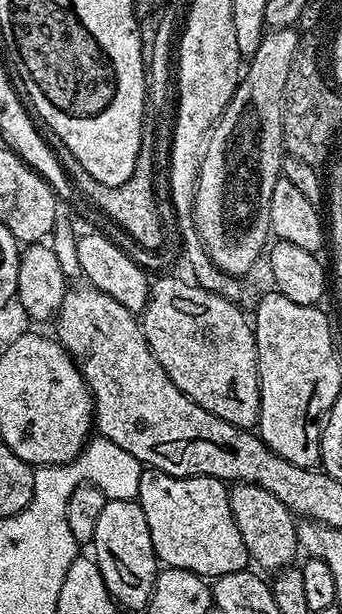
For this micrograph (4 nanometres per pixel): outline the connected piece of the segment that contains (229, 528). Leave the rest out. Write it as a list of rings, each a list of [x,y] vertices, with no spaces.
[[[146,468],[139,479],[136,502],[147,515],[151,543],[162,566],[216,579],[240,573],[250,564],[248,549],[232,515],[226,482],[214,477],[172,477]]]

